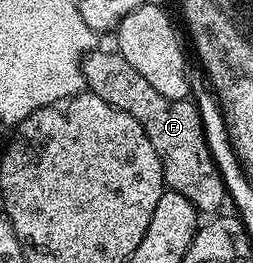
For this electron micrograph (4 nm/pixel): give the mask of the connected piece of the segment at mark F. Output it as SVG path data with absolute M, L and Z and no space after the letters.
M98 48L86 54L81 61L81 71L88 93L99 96L99 100L107 100L107 104L135 116L135 120L143 124L147 140L151 140L155 152L159 152L166 187L179 192L179 196L187 196L202 215L216 215L222 209L220 206L227 202L227 191L192 101L167 100L167 96L159 96L159 92L155 92L155 88L151 88L151 84L147 84L147 80L143 80L143 76L139 76L139 72L135 72L113 48Z

